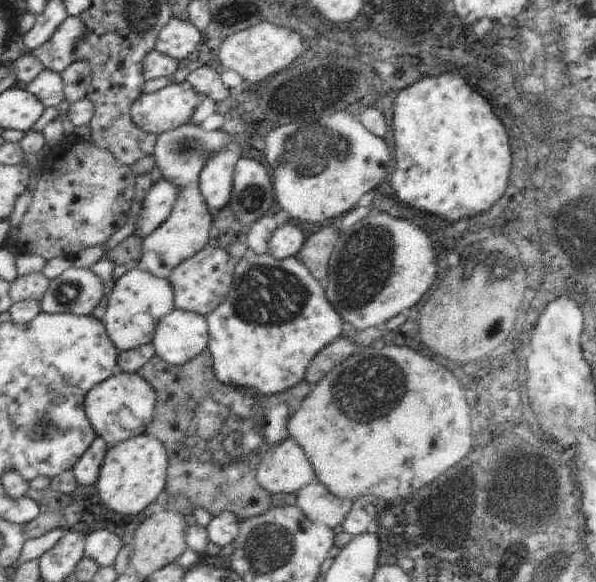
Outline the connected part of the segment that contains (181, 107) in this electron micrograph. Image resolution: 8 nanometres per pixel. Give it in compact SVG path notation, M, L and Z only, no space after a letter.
M170 81L158 91L141 93L130 115L141 130L160 135L189 123L197 106L198 92L193 87L184 89Z

